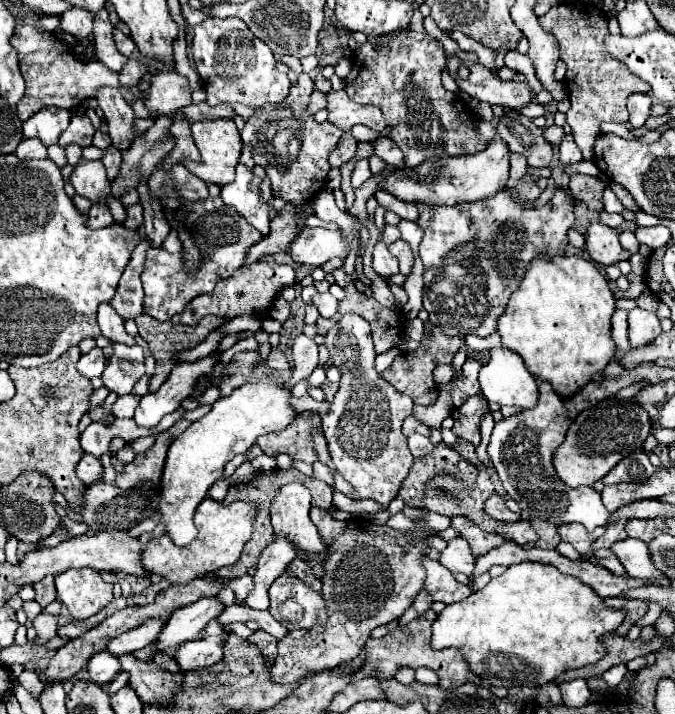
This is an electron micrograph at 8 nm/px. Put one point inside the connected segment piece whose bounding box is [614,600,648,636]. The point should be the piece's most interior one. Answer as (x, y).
(634, 609)

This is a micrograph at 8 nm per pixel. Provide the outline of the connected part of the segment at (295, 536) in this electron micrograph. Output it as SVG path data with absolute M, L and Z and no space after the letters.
M292 482L280 488L278 496L270 504L270 518L276 534L286 534L292 538L298 546L298 556L304 558L312 572L320 578L322 568L316 566L310 558L306 558L310 552L326 554L326 546L322 538L318 536L316 526L308 518L310 512L310 492L304 484Z

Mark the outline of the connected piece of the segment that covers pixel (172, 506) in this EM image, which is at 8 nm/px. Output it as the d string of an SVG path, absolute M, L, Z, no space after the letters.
M270 376L268 380L258 380L258 382L234 388L230 396L222 396L216 404L212 404L212 410L204 418L192 422L178 438L174 438L166 456L166 466L162 474L162 498L160 498L158 510L162 514L164 530L170 534L170 538L178 546L186 546L196 538L196 526L192 522L194 510L206 498L210 486L218 478L222 478L222 470L226 462L232 460L236 454L246 452L256 442L258 436L284 430L294 418L296 418L296 410L290 404L290 388L286 388L286 384L280 382L278 378Z

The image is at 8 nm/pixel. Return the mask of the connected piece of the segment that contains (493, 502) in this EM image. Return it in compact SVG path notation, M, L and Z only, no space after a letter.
M492 494L492 496L486 500L484 510L486 510L486 514L488 514L488 516L492 516L494 520L502 520L502 522L520 520L520 516L518 516L518 514L514 514L514 512L506 506L504 498L500 498L498 494Z

